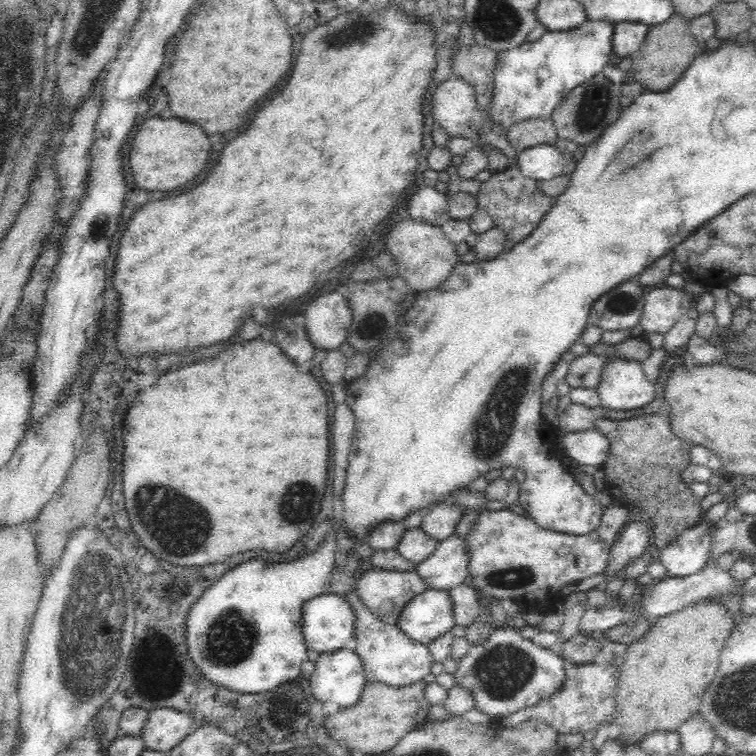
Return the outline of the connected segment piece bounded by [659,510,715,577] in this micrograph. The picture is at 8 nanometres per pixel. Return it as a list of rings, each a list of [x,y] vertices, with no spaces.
[[[701,510],[701,520],[690,529],[682,531],[678,538],[661,550],[660,563],[666,567],[668,576],[688,576],[702,570],[709,562],[715,523],[707,519],[707,511]]]

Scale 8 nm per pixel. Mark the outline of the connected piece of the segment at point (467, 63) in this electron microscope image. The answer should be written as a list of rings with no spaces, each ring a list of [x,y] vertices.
[[[474,44],[460,47],[454,53],[454,77],[462,78],[476,89],[478,104],[488,109],[494,98],[495,73],[498,52]]]

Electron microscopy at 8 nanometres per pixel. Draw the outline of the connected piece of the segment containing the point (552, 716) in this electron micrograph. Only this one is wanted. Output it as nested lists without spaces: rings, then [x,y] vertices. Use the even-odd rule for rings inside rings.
[[[607,662],[598,664],[566,664],[566,682],[560,692],[554,694],[549,700],[532,706],[526,710],[506,715],[497,720],[505,727],[522,722],[524,719],[542,717],[548,725],[552,725],[559,733],[586,733],[590,730],[598,730],[602,722],[610,722],[615,709],[615,688],[617,686],[618,668],[613,668]]]

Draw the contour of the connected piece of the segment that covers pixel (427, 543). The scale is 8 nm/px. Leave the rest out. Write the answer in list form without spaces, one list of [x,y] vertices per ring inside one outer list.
[[[419,527],[406,530],[396,550],[401,553],[401,556],[404,556],[404,559],[418,564],[434,554],[440,542],[439,538],[430,536]]]

